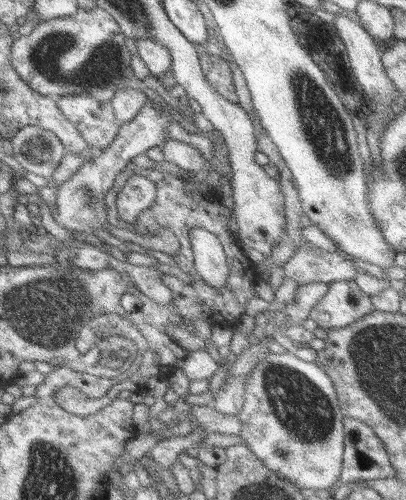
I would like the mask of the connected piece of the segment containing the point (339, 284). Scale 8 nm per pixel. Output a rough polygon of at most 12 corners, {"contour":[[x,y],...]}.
{"contour":[[354,280],[334,281],[311,309],[321,329],[372,313]]}

